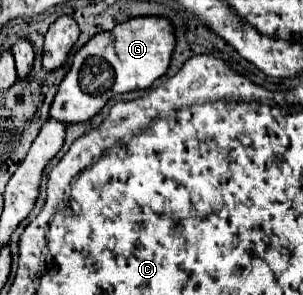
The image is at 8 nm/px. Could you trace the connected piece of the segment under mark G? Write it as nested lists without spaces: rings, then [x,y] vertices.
[[[139,16],[117,24],[109,32],[95,34],[81,50],[75,52],[73,66],[59,84],[59,92],[51,104],[51,118],[63,124],[79,124],[91,120],[115,94],[149,88],[161,78],[175,48],[175,26],[163,16]]]

